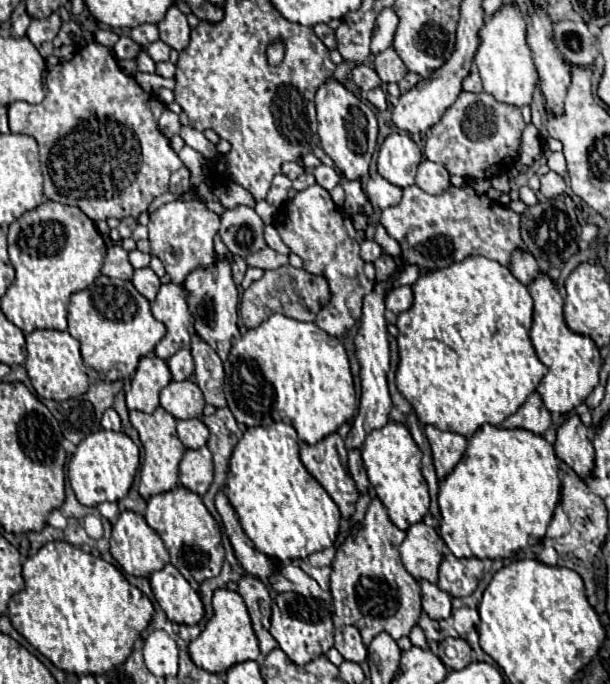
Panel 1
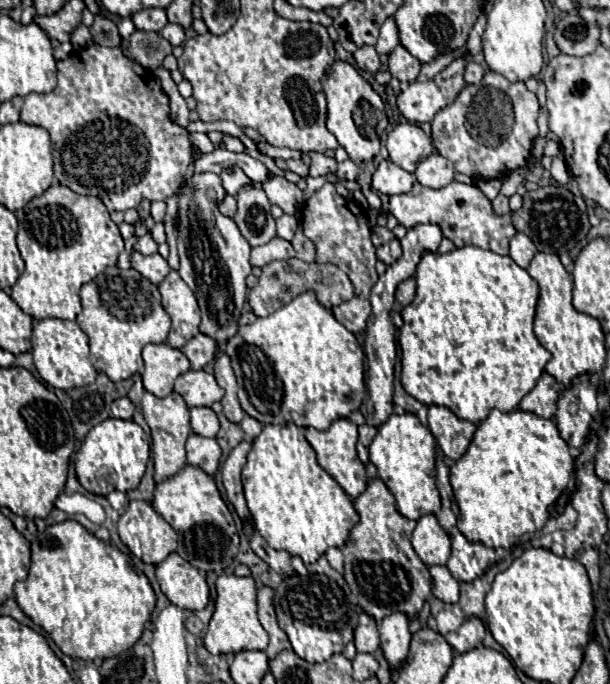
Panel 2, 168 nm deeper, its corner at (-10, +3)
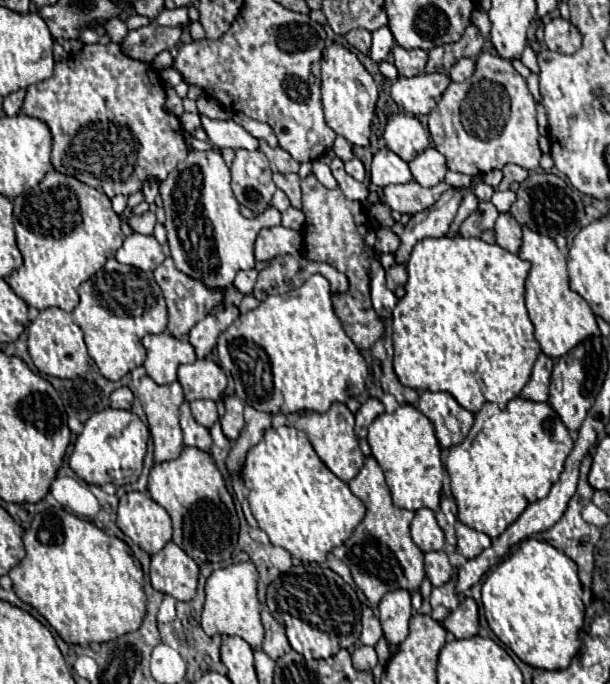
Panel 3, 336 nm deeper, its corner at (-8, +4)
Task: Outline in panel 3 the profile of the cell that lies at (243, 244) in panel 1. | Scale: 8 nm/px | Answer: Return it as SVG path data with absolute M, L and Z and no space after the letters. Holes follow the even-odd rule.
M238 149L232 161L232 191L240 205L264 213L276 191L272 171L262 151Z

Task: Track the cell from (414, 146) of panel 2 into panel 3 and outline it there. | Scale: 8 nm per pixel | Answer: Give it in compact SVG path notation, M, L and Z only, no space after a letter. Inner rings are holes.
M396 113L384 129L386 145L404 161L412 161L418 153L430 147L430 133L410 113Z

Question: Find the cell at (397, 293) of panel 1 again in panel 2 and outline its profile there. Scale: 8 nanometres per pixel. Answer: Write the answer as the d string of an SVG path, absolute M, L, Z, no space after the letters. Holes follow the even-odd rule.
M408 278L396 290L396 304L404 308L404 306L408 306L414 300L414 296L416 296L416 280Z

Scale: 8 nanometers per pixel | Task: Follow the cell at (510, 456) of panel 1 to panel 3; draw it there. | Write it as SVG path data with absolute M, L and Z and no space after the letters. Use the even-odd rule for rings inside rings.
M514 397L504 409L496 403L484 403L482 409L474 413L474 425L466 439L450 447L446 457L446 471L458 505L458 519L476 531L490 535L490 539L496 539L530 503L548 495L550 487L558 481L564 469L564 461L572 451L572 445L574 443L566 425L548 403L534 403L522 397Z

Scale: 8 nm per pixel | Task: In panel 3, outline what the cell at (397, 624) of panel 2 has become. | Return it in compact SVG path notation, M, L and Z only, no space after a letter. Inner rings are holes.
M388 591L380 599L380 623L384 637L390 645L398 645L408 635L408 621L412 617L410 593L408 591Z

